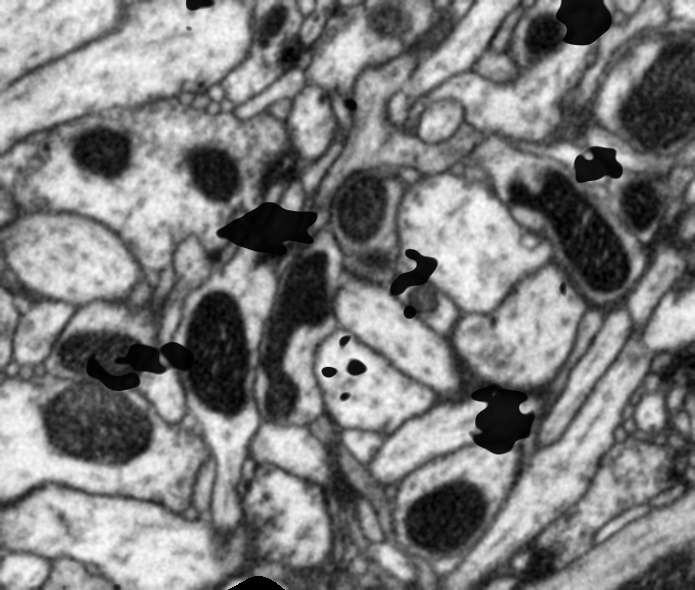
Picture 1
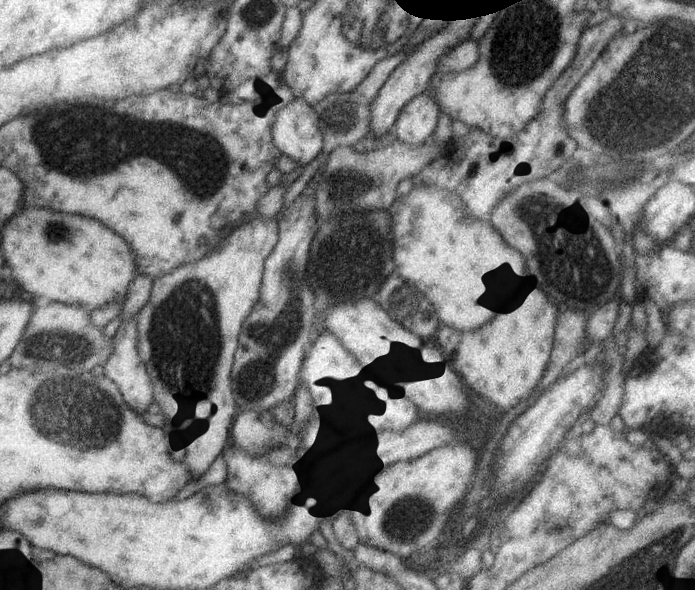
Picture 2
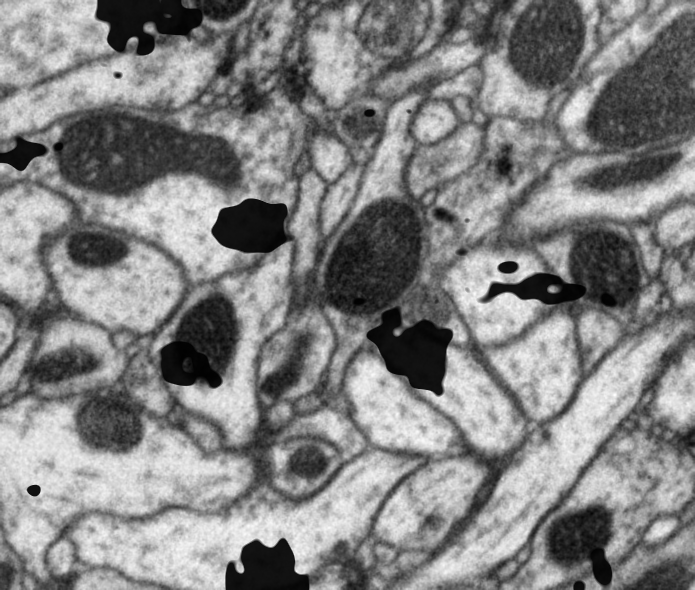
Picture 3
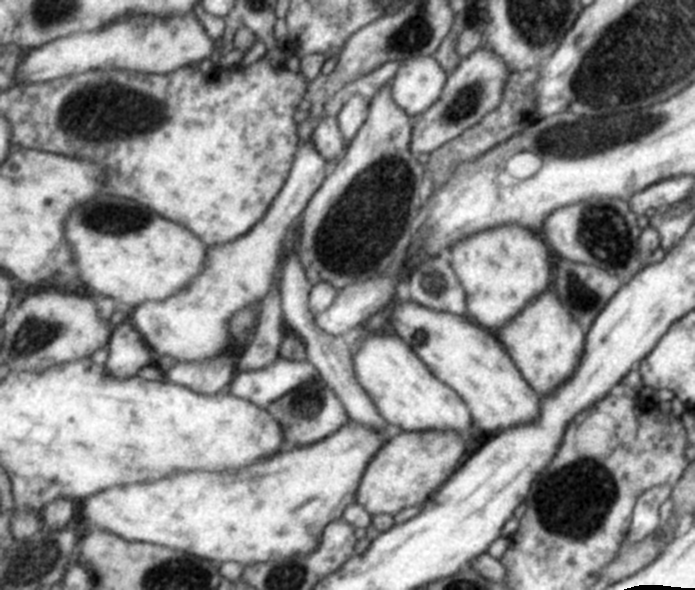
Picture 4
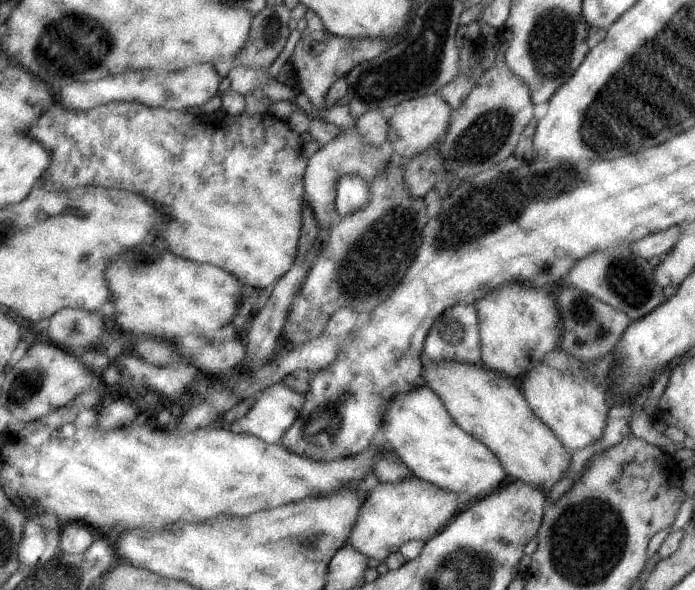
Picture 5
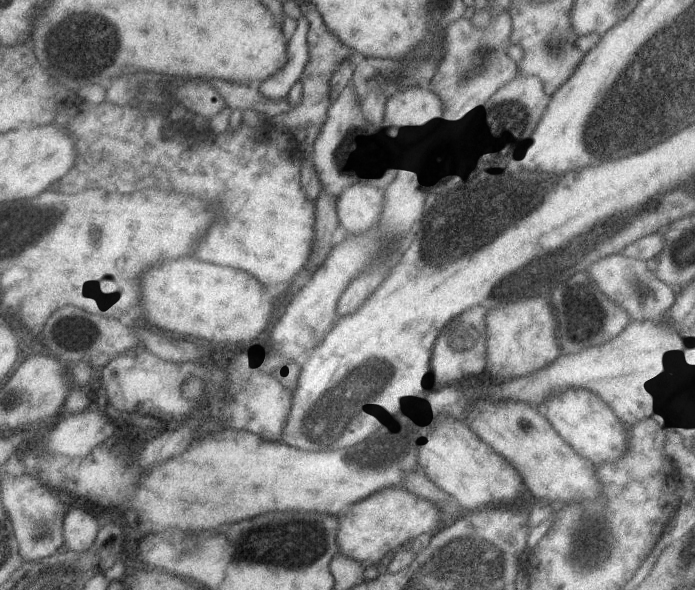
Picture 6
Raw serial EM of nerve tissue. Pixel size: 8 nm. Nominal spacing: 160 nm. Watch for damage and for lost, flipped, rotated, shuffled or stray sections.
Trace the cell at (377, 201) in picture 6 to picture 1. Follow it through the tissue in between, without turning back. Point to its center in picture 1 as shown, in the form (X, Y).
(311, 127)

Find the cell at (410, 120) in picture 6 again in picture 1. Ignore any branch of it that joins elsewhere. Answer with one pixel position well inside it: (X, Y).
(440, 120)

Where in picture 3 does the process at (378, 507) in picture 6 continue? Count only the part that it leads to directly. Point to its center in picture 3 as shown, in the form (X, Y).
(421, 513)

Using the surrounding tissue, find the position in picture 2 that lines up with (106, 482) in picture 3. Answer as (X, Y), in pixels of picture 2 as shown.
(76, 470)

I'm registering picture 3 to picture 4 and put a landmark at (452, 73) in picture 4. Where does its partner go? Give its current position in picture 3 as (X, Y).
(462, 112)

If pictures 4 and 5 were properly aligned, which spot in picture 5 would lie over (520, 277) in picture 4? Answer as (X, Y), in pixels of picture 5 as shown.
(529, 316)

